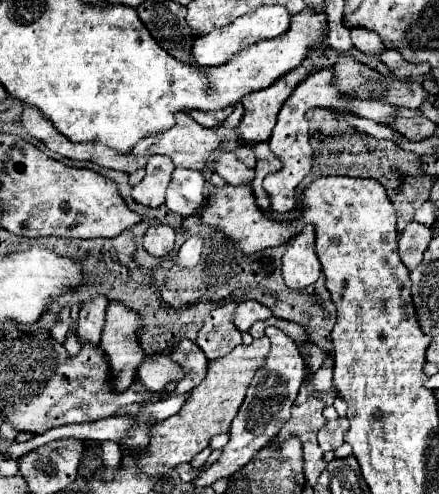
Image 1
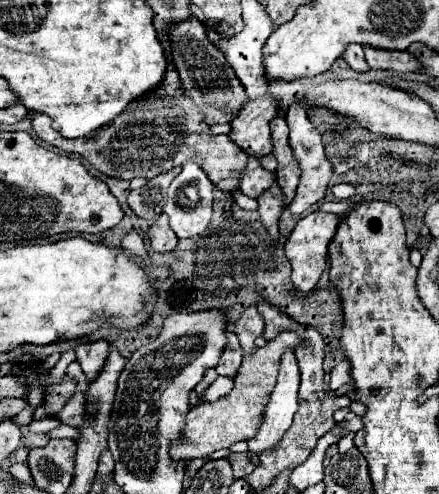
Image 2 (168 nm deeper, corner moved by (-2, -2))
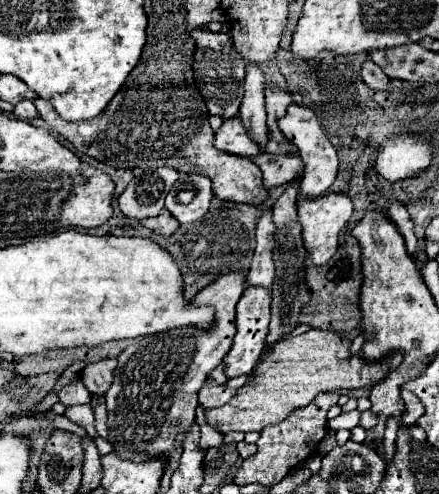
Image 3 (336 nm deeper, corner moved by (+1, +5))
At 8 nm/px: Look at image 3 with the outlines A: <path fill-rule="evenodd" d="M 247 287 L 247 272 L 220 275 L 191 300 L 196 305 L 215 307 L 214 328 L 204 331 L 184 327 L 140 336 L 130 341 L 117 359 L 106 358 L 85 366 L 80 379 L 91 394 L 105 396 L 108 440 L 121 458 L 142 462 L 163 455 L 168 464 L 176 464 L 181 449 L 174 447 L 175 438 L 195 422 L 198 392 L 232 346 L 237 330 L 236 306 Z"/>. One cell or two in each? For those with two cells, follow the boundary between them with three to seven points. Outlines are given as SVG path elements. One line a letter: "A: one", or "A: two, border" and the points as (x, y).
A: two, border (117, 359), (114, 379), (105, 395)

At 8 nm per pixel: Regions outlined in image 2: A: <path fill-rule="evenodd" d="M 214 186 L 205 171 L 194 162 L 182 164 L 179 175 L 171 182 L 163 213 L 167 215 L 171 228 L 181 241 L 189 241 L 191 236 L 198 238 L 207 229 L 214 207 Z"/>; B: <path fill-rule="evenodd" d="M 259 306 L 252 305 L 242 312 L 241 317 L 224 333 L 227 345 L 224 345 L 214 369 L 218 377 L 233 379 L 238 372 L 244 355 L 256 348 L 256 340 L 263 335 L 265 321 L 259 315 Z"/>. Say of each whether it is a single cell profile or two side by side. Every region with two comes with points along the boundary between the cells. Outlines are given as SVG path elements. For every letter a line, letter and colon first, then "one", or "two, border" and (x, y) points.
A: one
B: two, border (230, 328), (237, 336), (244, 354)

